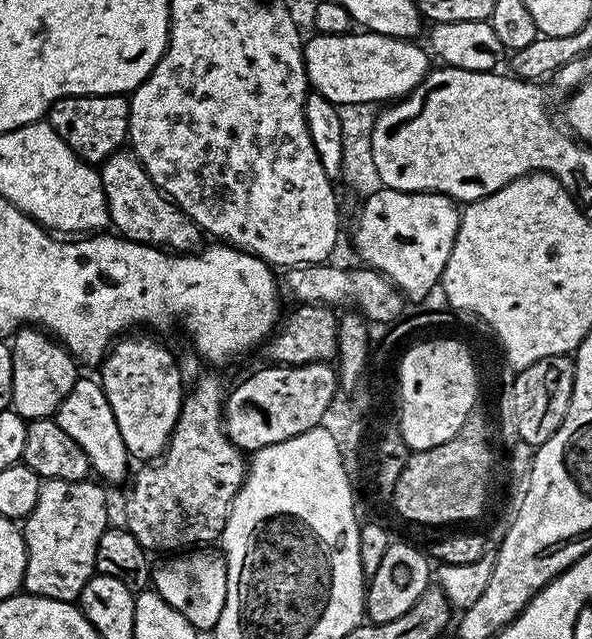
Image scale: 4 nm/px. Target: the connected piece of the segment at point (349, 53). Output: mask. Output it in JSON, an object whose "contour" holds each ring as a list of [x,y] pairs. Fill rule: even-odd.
{"contour":[[[363,29],[357,30],[355,33],[349,33],[346,35],[321,35],[319,33],[313,34],[312,40],[307,40],[304,43],[304,64],[306,65],[306,73],[308,74],[308,81],[311,90],[315,94],[326,97],[326,101],[335,103],[341,108],[347,109],[351,103],[380,103],[379,105],[387,104],[389,101],[400,101],[405,97],[403,95],[412,95],[416,90],[416,86],[427,77],[430,70],[430,64],[428,64],[428,59],[430,60],[430,55],[423,46],[419,47],[419,42],[411,41],[409,39],[395,39],[389,35],[379,35],[373,31],[365,31]]]}

